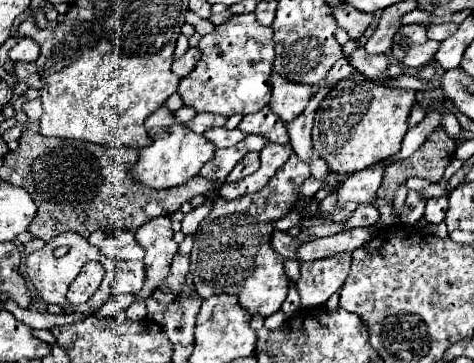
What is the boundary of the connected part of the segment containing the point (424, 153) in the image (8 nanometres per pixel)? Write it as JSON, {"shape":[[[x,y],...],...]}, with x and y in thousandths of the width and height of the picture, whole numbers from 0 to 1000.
{"shape":[[[922,347],[905,380],[888,397],[871,430],[838,446],[821,446],[808,474],[808,501],[795,523],[795,540],[808,551],[829,551],[833,523],[859,496],[859,490],[897,490],[905,501],[926,501],[943,452],[960,430],[960,391],[939,369],[930,347]]]}

